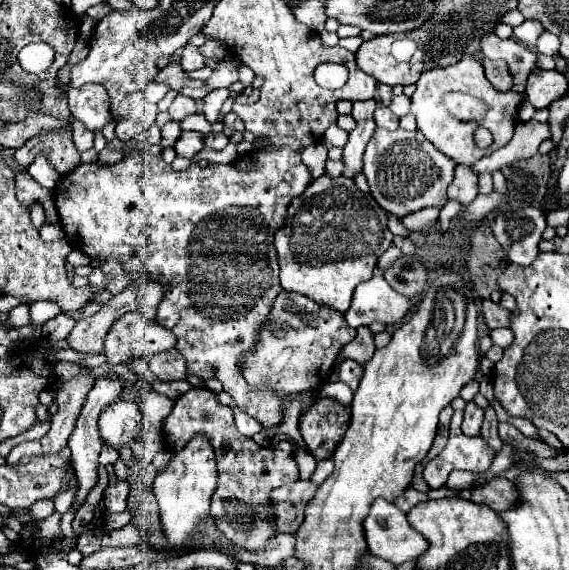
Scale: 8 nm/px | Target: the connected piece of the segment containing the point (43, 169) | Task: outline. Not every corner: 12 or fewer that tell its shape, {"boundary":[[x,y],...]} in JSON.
{"boundary":[[45,154],[27,168],[43,188],[55,190],[59,174],[49,166]]}

